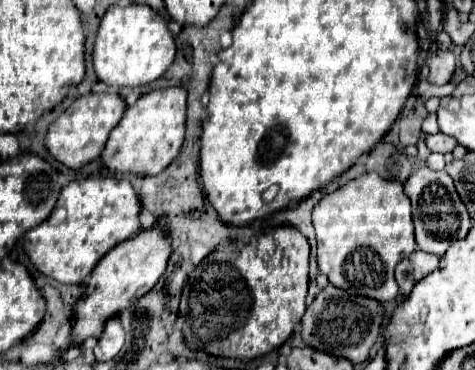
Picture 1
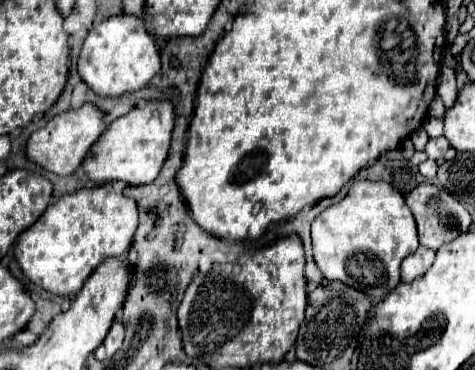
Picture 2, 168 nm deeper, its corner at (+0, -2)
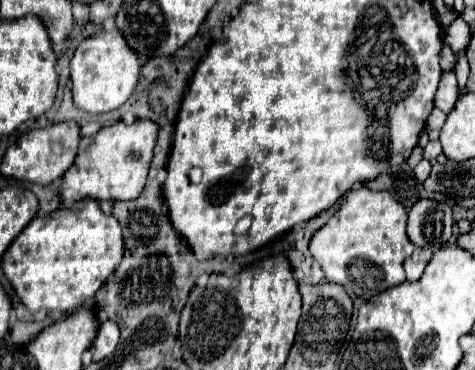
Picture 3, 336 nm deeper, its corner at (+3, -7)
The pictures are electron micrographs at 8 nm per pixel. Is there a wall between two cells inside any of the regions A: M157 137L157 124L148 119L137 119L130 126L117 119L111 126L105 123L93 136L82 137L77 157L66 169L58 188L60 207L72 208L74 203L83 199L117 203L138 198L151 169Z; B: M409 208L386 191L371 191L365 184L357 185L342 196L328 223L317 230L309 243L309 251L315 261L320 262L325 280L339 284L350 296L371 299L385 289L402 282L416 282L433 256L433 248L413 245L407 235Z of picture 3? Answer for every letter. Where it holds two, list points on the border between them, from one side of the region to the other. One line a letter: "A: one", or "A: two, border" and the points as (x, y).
A: one
B: two, border (416, 247), (402, 262), (406, 280)

